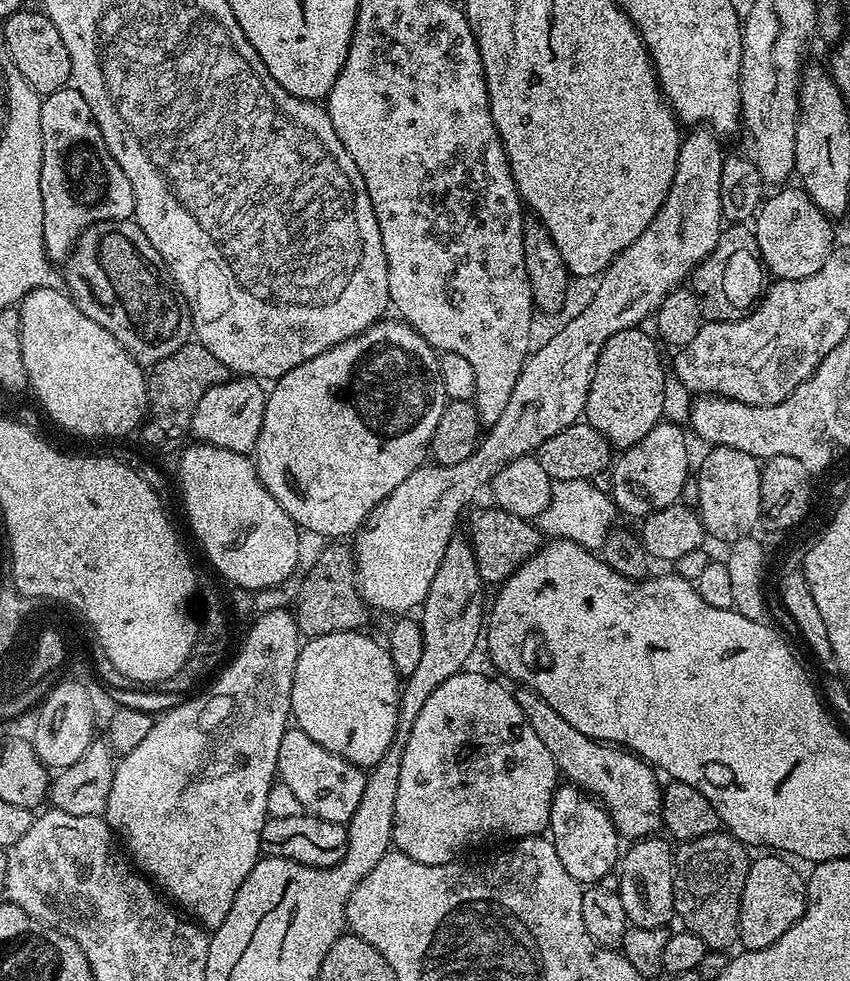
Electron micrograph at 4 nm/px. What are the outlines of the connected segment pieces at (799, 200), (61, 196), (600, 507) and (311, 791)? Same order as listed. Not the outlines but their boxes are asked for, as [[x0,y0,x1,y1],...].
[[754,187,834,280],[40,86,134,261],[534,480,618,550],[276,726,366,825]]

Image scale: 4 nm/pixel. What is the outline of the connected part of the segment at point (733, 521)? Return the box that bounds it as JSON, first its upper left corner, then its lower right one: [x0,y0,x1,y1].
[695,446,760,540]

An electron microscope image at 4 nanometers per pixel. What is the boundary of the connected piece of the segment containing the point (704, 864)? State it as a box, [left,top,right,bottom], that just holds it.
[672,830,750,950]

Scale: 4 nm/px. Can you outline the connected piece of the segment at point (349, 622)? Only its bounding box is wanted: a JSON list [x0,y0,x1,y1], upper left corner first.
[294,542,368,637]

